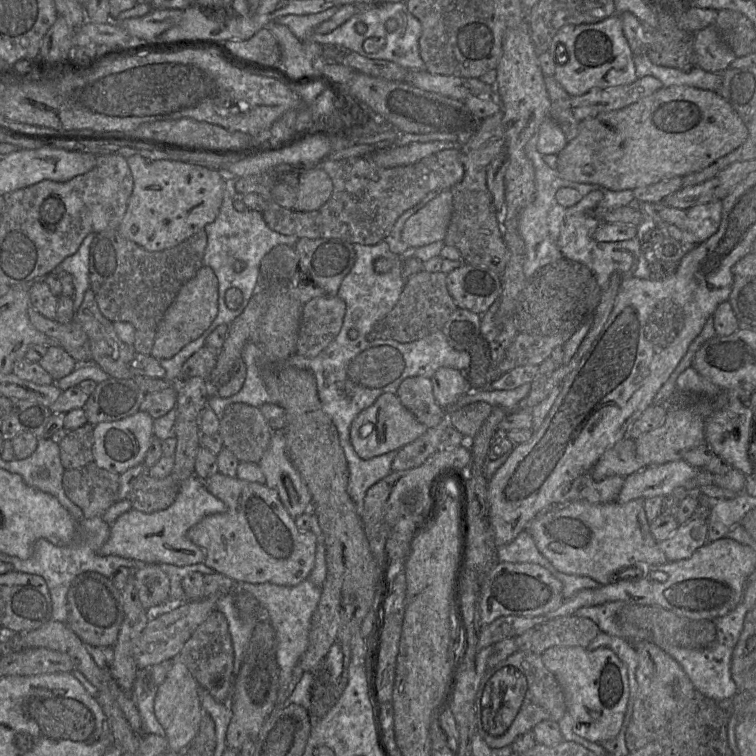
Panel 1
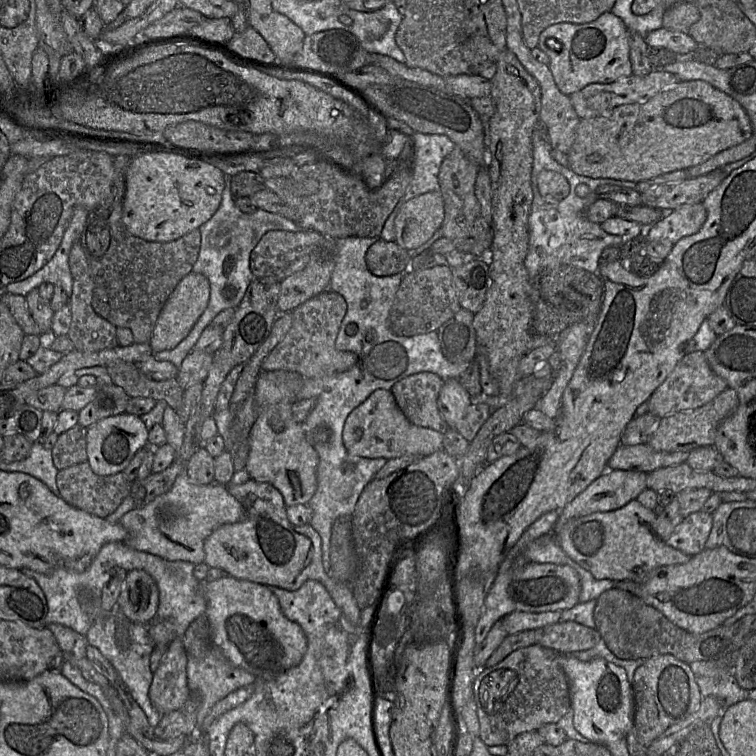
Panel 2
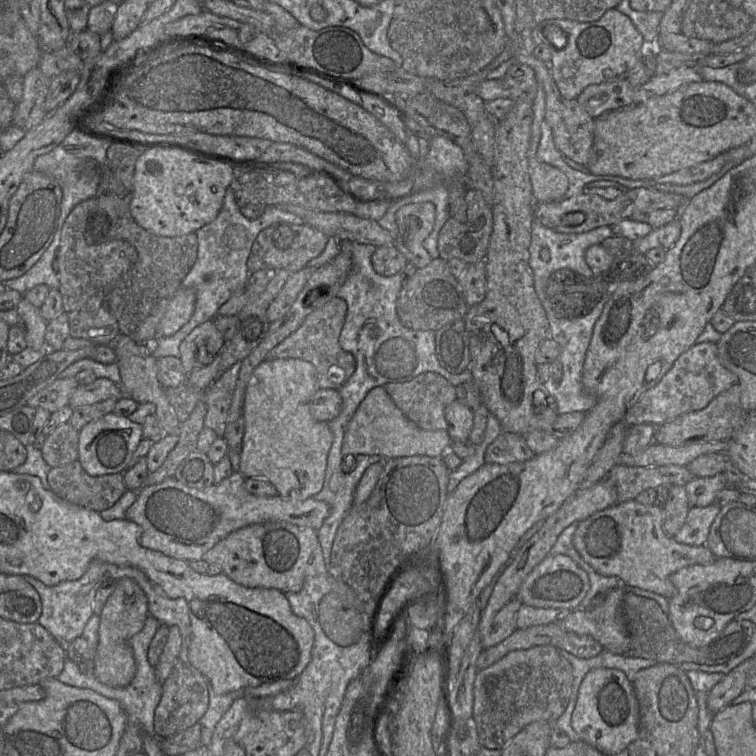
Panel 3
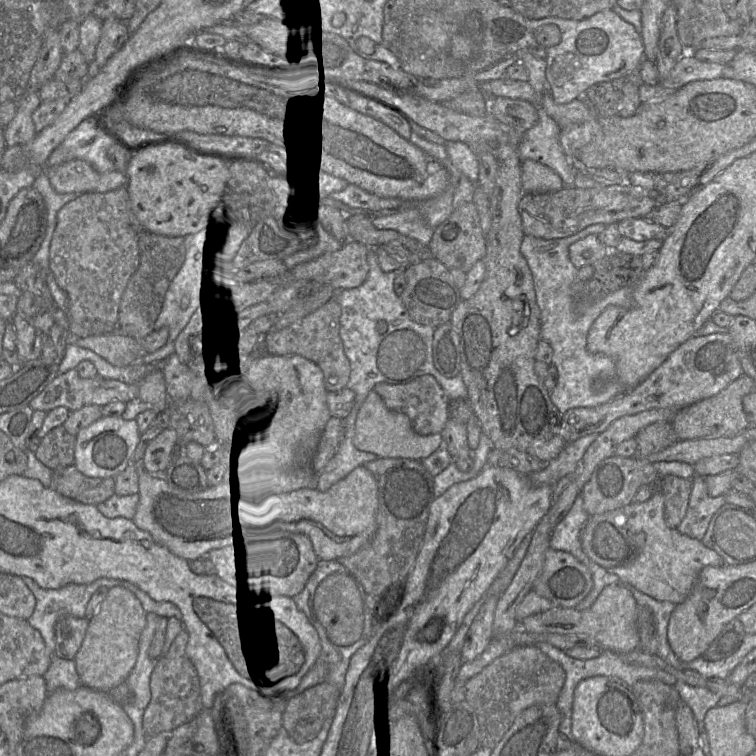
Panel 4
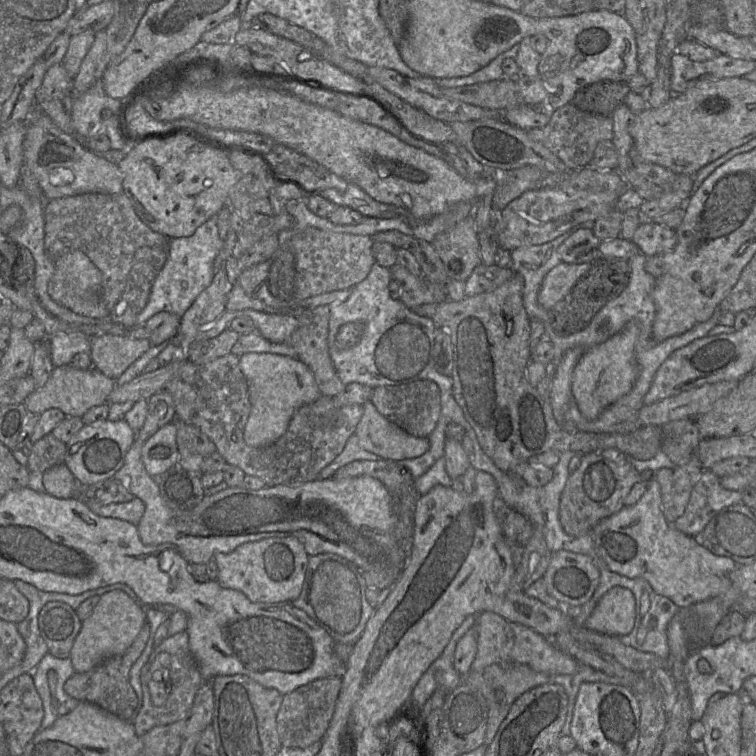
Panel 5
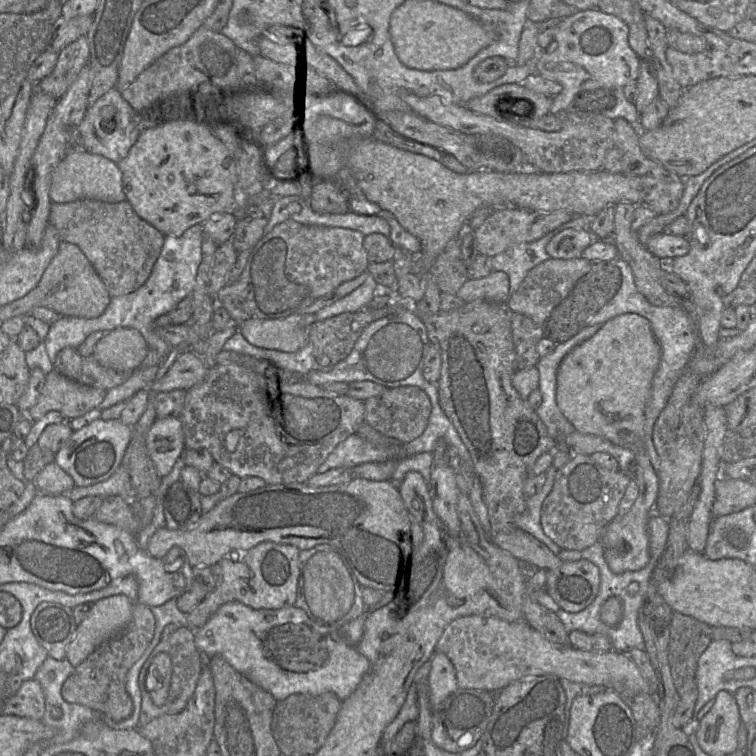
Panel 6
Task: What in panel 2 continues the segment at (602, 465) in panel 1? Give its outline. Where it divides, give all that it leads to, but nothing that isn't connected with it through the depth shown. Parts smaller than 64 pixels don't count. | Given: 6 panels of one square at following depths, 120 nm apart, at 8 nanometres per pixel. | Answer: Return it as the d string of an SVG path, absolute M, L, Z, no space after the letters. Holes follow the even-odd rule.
M648 444L619 445L608 461L608 470L641 471L672 467L687 461L689 451L659 452Z

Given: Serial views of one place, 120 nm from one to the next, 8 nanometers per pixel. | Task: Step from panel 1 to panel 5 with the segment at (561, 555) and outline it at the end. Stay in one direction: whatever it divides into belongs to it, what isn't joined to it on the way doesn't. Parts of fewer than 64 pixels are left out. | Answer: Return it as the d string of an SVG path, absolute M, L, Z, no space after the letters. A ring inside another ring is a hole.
M657 479L652 480L641 499L631 507L600 520L592 530L595 550L608 568L628 578L643 578L662 596L669 598L680 608L716 597L731 585L729 574L738 567L731 558L718 556L700 545L691 537L672 526L662 511L661 486Z

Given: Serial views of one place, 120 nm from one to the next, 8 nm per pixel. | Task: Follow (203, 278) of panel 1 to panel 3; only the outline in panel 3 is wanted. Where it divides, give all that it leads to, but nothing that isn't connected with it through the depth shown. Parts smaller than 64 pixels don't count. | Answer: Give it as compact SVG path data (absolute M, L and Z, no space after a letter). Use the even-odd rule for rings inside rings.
M180 286L157 326L157 337L172 336L192 317L196 302L194 289Z

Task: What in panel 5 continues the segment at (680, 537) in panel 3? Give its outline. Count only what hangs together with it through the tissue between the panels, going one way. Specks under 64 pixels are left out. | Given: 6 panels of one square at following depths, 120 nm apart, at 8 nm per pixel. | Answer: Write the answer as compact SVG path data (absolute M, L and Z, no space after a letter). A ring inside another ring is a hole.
M704 470L693 487L684 514L670 524L679 531L695 537L721 510L741 503L742 492L725 489L720 480L721 478L711 470Z

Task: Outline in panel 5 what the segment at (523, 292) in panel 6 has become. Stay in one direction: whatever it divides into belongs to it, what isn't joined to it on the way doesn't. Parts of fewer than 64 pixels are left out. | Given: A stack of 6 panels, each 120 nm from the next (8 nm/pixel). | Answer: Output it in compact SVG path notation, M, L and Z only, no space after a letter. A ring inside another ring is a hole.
M560 263L545 277L538 294L539 304L551 311L591 269L591 263Z

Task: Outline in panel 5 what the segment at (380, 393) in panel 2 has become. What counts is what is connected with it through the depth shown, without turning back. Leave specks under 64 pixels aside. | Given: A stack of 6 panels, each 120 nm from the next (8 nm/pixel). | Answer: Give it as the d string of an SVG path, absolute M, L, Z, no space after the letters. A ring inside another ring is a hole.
M371 400L364 404L364 412L355 434L362 448L384 460L417 458L430 447L427 437L408 434L381 415Z

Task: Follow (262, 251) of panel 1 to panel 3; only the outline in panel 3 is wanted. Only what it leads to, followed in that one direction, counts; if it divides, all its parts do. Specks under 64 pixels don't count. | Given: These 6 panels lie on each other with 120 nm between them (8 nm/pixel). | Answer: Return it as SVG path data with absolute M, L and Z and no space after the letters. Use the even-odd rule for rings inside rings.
M230 187L226 189L223 205L217 217L211 223L195 231L198 238L197 260L181 282L182 287L192 288L196 293L193 315L174 335L158 337L158 347L153 352L153 357L156 359L169 356L180 358L180 344L191 331L200 324L214 319L218 309L232 295L245 290L250 275L247 269L247 259L251 246L257 235L275 222L303 223L298 216L275 205L265 206L259 218L247 219L241 214L235 202L234 191Z

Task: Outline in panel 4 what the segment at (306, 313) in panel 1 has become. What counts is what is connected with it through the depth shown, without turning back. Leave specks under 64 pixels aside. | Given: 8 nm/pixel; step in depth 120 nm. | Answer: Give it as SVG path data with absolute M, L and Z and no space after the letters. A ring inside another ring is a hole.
M332 299L292 326L277 331L270 330L262 336L266 354L274 356L295 354L312 361L323 373L326 391L339 391L346 387L351 372L350 363L344 354L339 335L340 317L341 307Z

